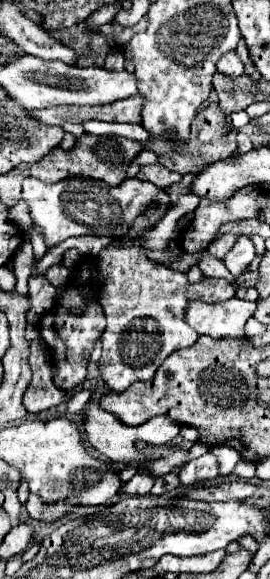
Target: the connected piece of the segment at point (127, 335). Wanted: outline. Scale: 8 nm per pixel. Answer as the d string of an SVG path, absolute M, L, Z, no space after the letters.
M105 247L99 253L97 271L101 279L99 303L105 311L107 327L101 335L103 355L99 371L113 391L125 391L135 381L153 379L159 365L177 349L197 341L197 331L185 323L189 301L223 303L235 297L235 289L225 279L203 279L189 283L185 273L171 271L147 259L143 247Z

